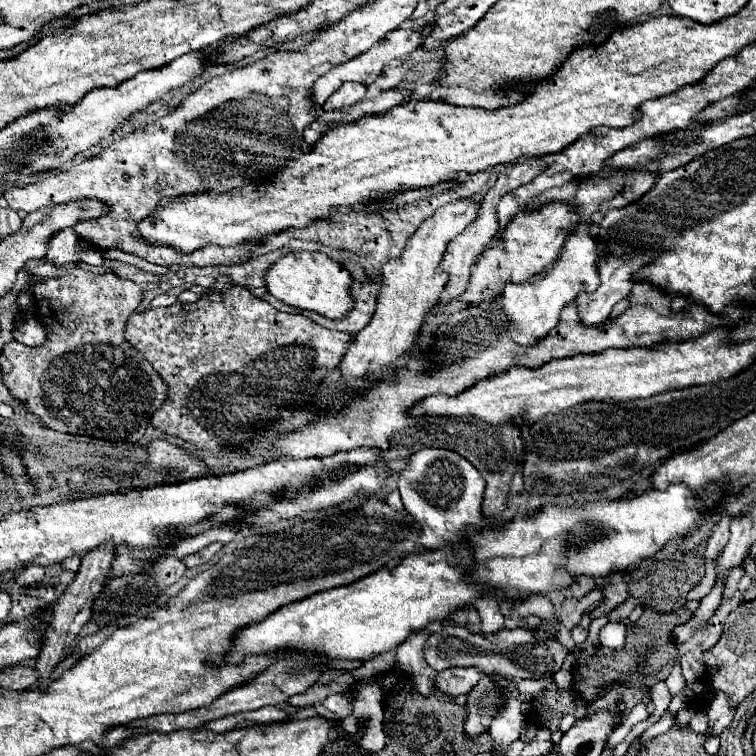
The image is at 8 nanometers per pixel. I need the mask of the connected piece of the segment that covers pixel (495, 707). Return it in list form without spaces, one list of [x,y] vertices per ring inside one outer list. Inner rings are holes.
[[[483,676],[479,684],[469,692],[467,698],[467,724],[465,732],[469,736],[475,736],[489,728],[493,716],[501,708],[501,688],[491,680],[491,676]]]

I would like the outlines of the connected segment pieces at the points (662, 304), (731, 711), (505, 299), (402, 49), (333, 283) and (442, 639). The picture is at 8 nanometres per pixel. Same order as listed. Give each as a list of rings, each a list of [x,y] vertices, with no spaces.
[[[637,282],[629,294],[631,304],[643,304],[649,306],[653,310],[657,310],[659,314],[667,316],[671,310],[671,296],[661,296],[661,292],[657,292],[657,288],[653,288],[653,284],[641,284]]]
[[[723,692],[713,694],[707,700],[705,708],[707,708],[707,716],[709,716],[709,726],[715,734],[721,734],[733,722],[733,716],[735,716],[735,710],[737,710],[737,706],[731,704],[729,698]]]
[[[577,222],[573,232],[567,236],[559,260],[553,262],[545,272],[531,276],[521,284],[505,284],[505,292],[501,296],[503,312],[509,316],[509,336],[513,342],[521,346],[531,346],[537,340],[545,338],[549,330],[553,330],[559,322],[559,312],[565,304],[571,304],[575,296],[583,290],[593,292],[599,286],[599,274],[595,268],[597,260],[597,242],[595,236],[589,234],[587,222]]]
[[[397,28],[393,32],[387,32],[383,36],[383,40],[379,40],[373,48],[369,48],[369,52],[365,52],[361,56],[355,56],[353,60],[347,60],[345,64],[337,64],[337,68],[329,70],[325,76],[321,76],[313,84],[313,94],[315,94],[313,100],[317,100],[317,108],[323,108],[323,104],[329,100],[329,96],[335,90],[339,90],[341,84],[345,84],[345,82],[359,82],[359,84],[365,84],[365,86],[373,84],[387,64],[391,64],[393,60],[403,58],[403,56],[407,58],[419,44],[421,44],[421,32],[417,32],[417,30],[401,30],[401,28]]]
[[[293,250],[275,260],[265,274],[265,290],[277,300],[303,310],[315,310],[327,318],[343,318],[353,300],[349,294],[351,274],[321,250]]]
[[[445,626],[441,630],[435,630],[429,634],[425,642],[425,660],[427,664],[441,672],[451,666],[477,666],[485,674],[499,672],[507,678],[551,678],[557,670],[561,670],[561,664],[569,650],[561,646],[553,638],[541,640],[533,630],[529,628],[515,628],[515,630],[501,630],[491,636],[473,634],[465,626]]]

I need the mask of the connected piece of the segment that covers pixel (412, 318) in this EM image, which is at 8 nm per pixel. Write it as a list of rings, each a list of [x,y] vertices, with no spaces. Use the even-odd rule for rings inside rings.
[[[471,198],[457,200],[437,208],[437,212],[427,218],[407,240],[403,252],[383,264],[383,282],[377,294],[377,310],[371,322],[355,334],[353,344],[347,348],[341,360],[341,374],[345,380],[361,380],[369,370],[387,370],[405,352],[413,348],[413,340],[419,336],[421,322],[425,320],[429,308],[439,300],[441,290],[447,284],[447,272],[441,268],[441,260],[447,244],[467,228],[469,222],[477,218],[479,202]]]

